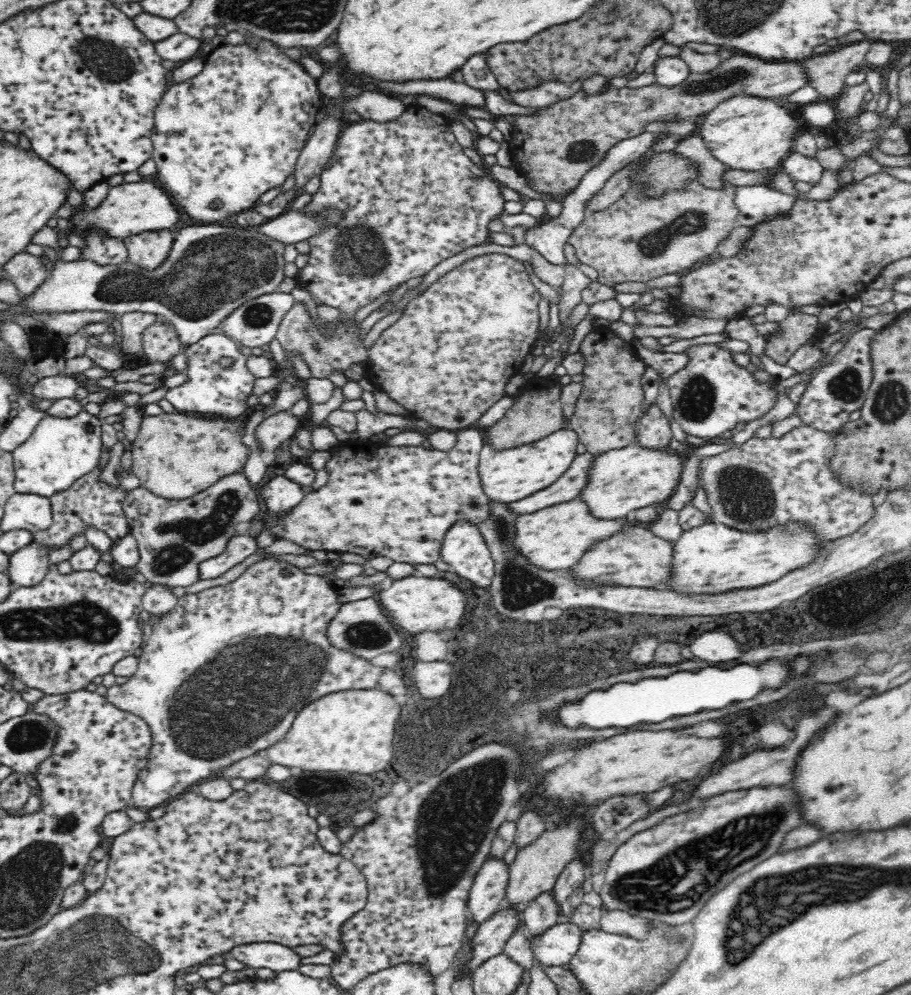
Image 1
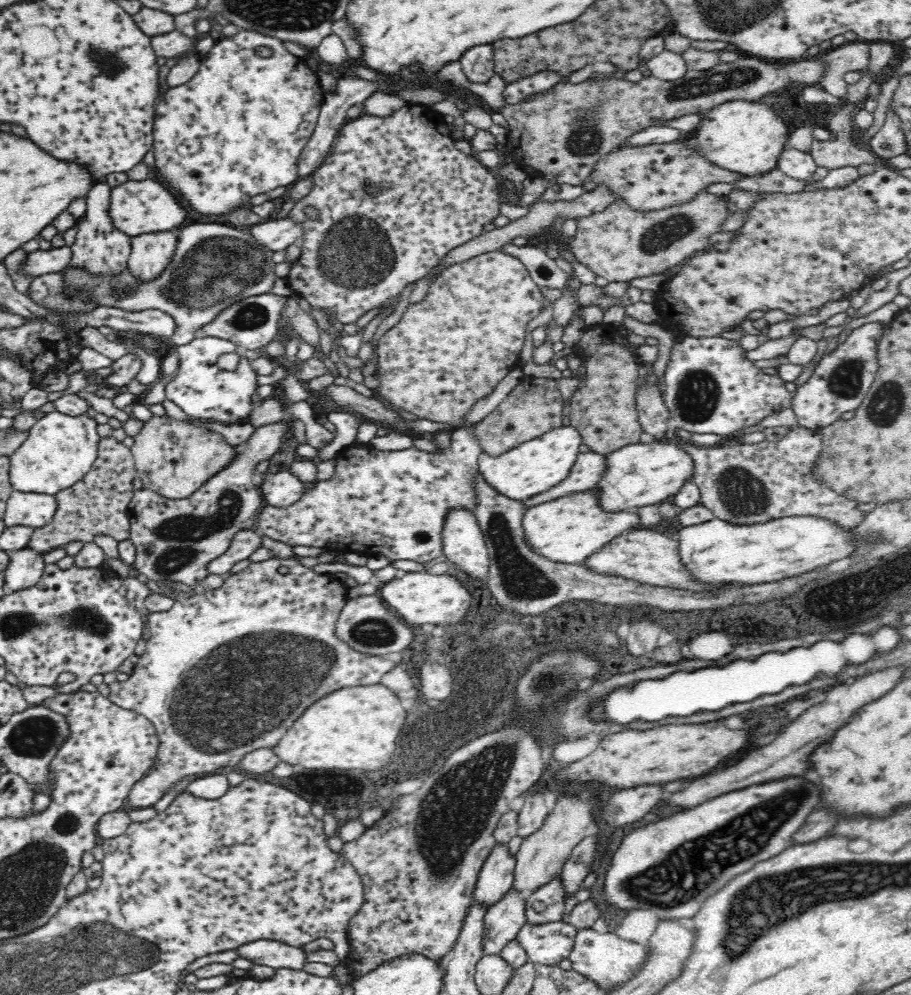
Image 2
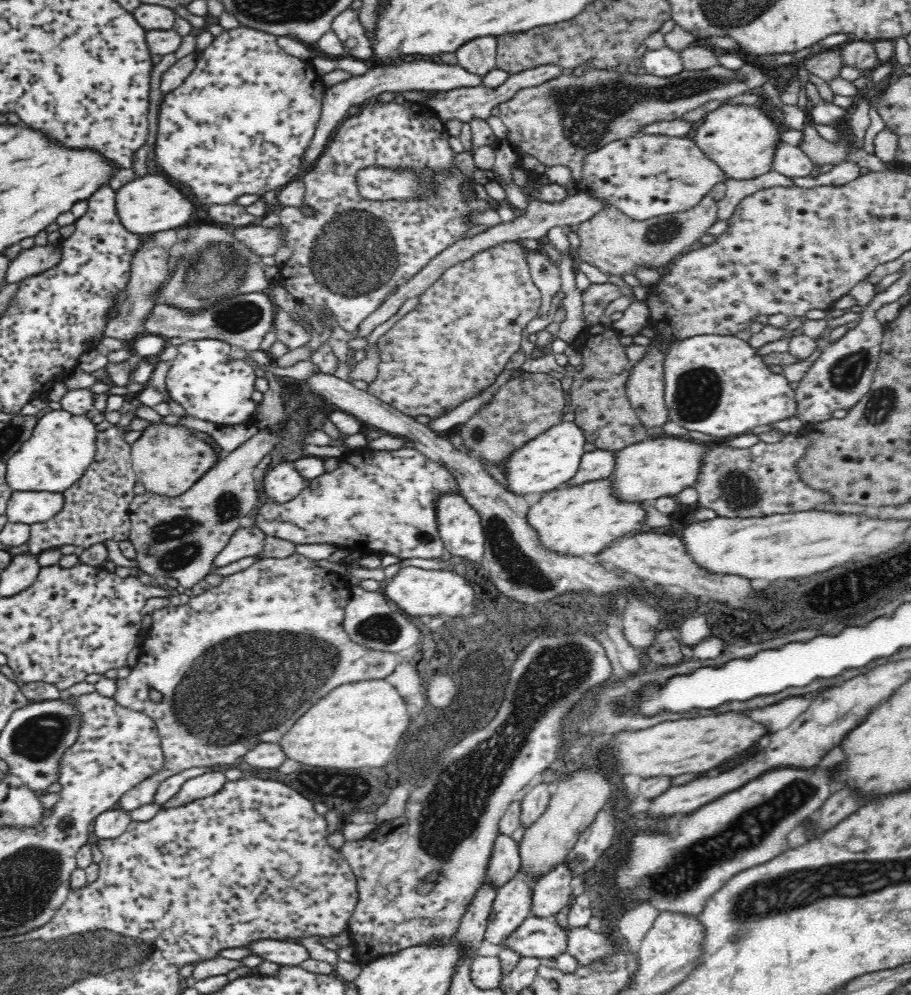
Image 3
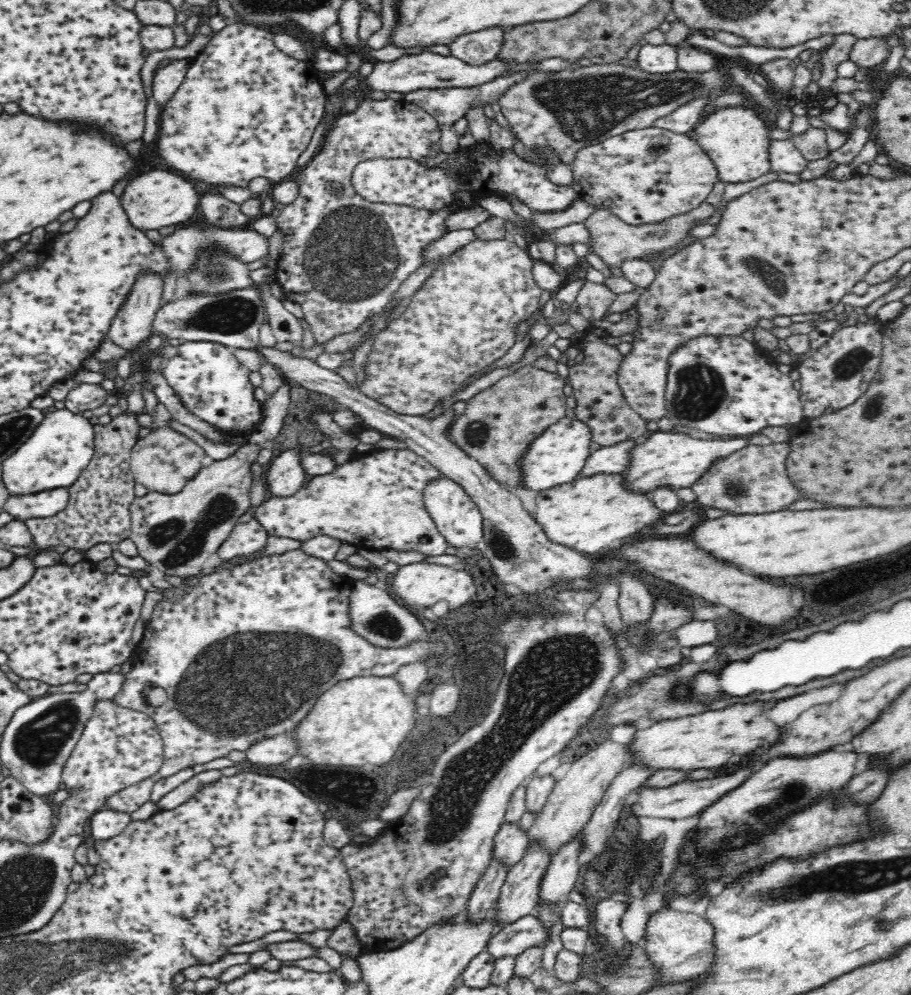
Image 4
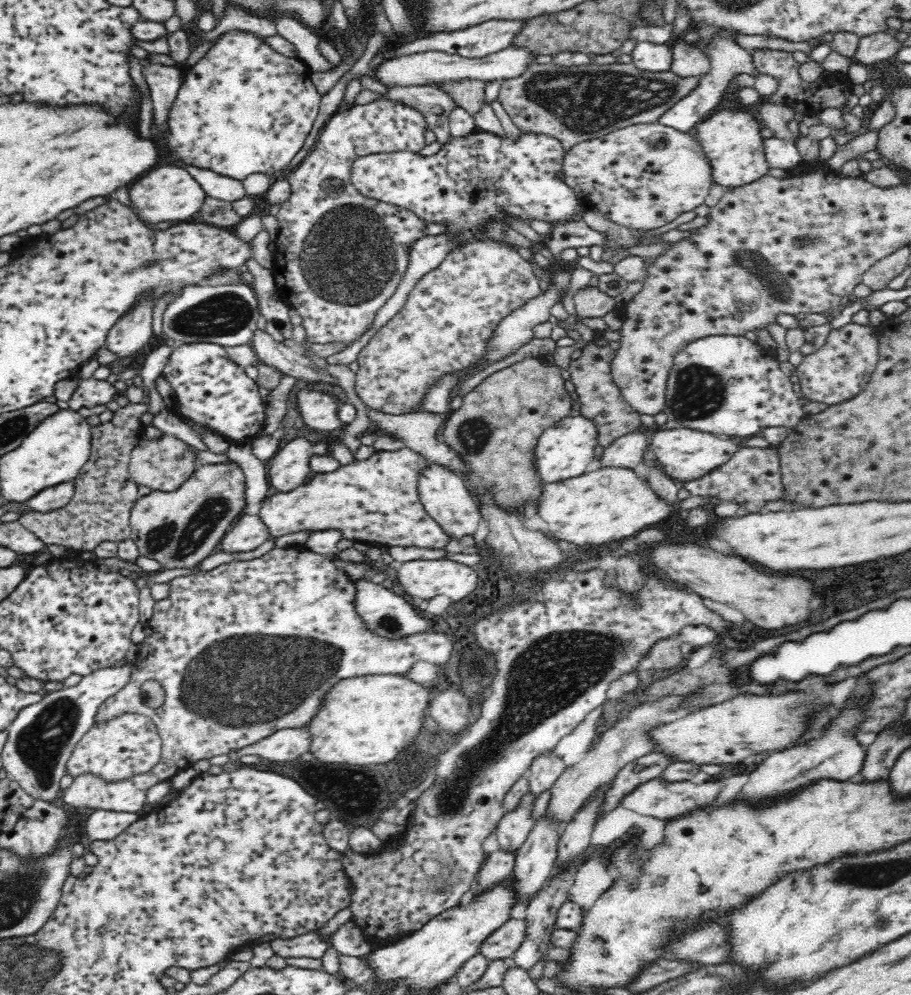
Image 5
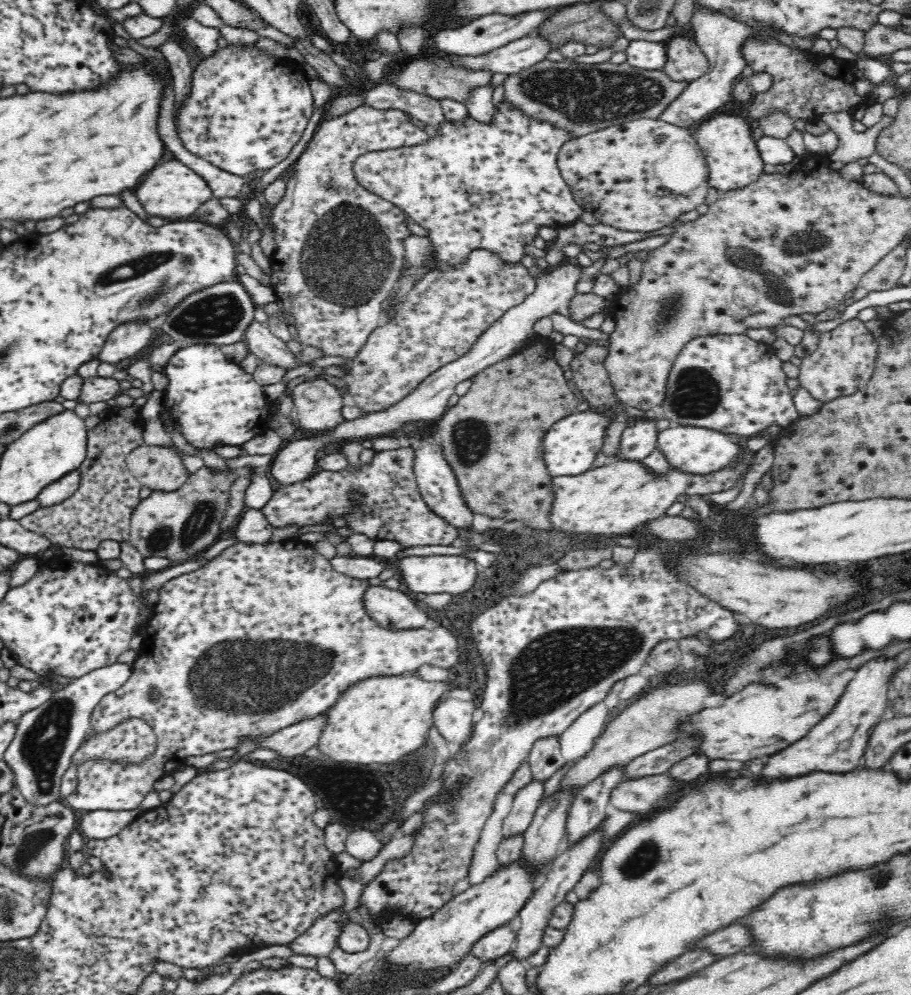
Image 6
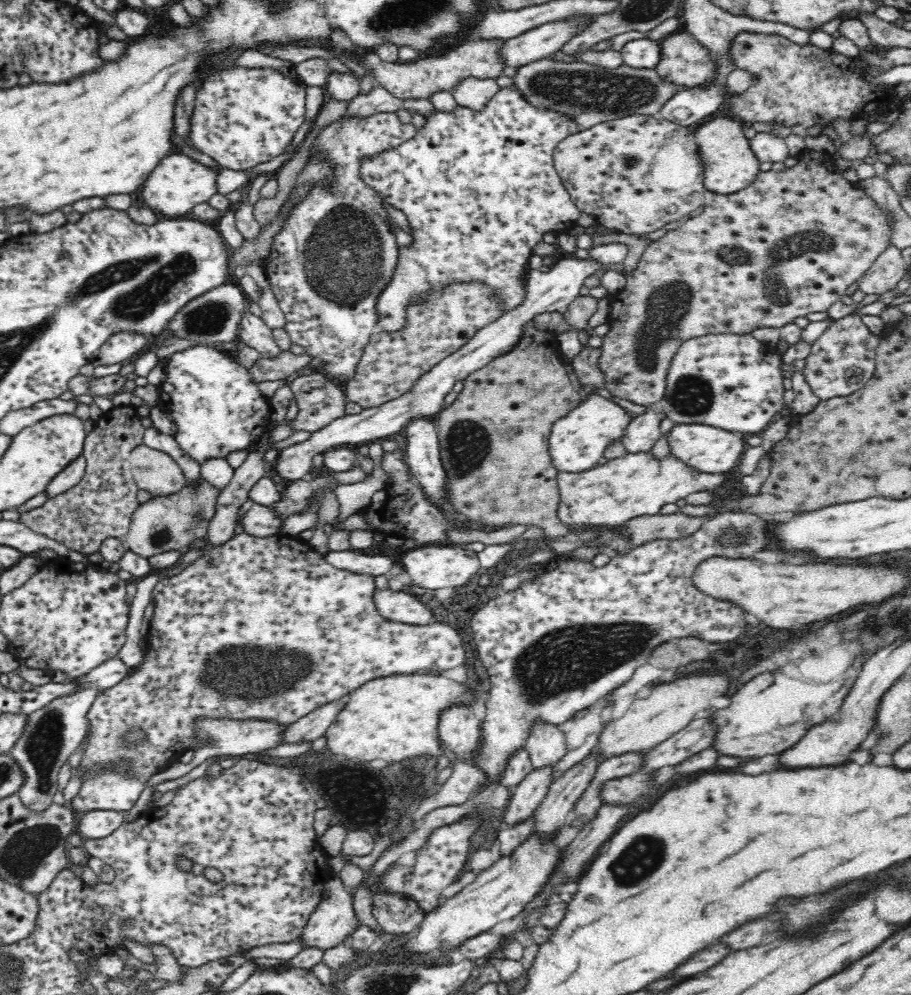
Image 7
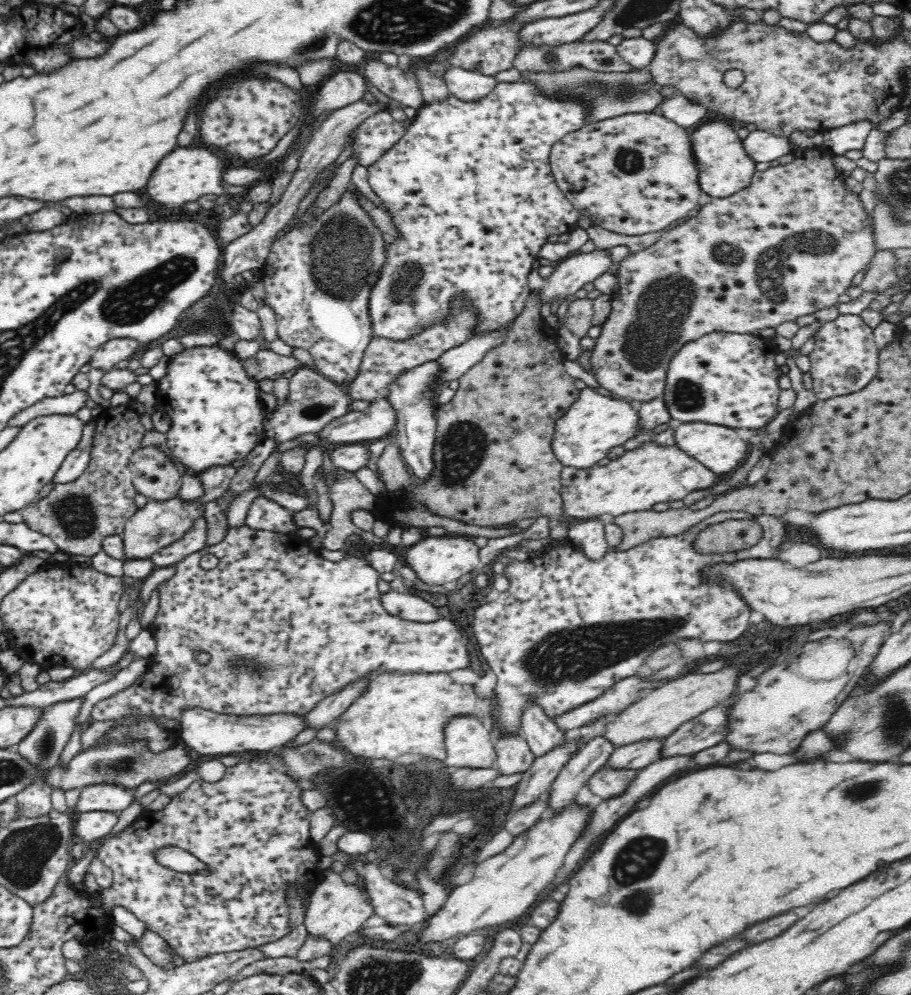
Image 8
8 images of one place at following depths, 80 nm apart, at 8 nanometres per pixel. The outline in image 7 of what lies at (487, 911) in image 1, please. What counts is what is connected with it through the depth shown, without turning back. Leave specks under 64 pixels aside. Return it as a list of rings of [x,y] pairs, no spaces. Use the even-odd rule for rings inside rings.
[[[552,769],[533,770],[518,784],[518,788],[512,793],[510,808],[502,817],[502,822],[506,823],[506,826],[513,827],[533,816],[549,792]]]

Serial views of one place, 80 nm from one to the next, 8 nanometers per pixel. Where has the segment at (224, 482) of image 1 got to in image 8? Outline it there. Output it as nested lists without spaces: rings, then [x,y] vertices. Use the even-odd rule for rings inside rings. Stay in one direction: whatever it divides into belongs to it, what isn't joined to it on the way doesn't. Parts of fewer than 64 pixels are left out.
[[[179,494],[170,500],[149,500],[142,508],[126,521],[123,538],[125,558],[150,558],[152,554],[170,546],[180,540],[193,528],[193,524],[200,518],[206,518],[205,504],[194,500],[183,500]]]

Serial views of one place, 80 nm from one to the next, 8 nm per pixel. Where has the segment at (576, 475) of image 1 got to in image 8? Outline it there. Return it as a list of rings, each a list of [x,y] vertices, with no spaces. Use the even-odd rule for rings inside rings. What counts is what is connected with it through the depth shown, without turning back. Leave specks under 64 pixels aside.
[[[662,398],[638,404],[637,411],[638,430],[622,444],[626,451],[636,450],[640,445],[654,441],[656,427],[672,420]]]

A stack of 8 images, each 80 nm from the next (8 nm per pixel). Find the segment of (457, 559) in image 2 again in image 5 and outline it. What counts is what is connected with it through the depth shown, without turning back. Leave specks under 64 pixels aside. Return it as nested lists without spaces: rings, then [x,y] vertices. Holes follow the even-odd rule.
[[[430,463],[419,476],[419,497],[426,513],[442,527],[442,531],[450,536],[450,540],[460,541],[464,536],[475,534],[481,519],[479,504],[471,494],[465,480],[450,469]]]

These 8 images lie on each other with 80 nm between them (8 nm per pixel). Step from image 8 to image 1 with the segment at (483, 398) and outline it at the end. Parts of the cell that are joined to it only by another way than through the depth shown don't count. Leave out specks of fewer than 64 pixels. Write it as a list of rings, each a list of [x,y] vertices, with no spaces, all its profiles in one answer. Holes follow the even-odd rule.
[[[536,378],[535,381],[525,384],[516,394],[517,401],[506,412],[504,418],[494,426],[483,429],[485,437],[489,438],[493,448],[504,450],[542,440],[562,429],[564,417],[560,393],[561,385],[556,379]]]

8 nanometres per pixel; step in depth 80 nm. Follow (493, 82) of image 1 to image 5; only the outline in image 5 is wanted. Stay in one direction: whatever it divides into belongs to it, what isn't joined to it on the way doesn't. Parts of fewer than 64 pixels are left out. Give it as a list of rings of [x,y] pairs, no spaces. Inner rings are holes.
[[[494,20],[494,22],[484,22],[482,26],[472,26],[472,28],[458,30],[458,32],[452,34],[434,34],[431,37],[417,36],[409,41],[397,43],[397,49],[393,58],[436,50],[448,54],[460,55],[464,58],[479,59],[510,47],[512,38],[514,38],[514,35],[518,35],[523,23],[522,21],[502,22],[502,20]]]

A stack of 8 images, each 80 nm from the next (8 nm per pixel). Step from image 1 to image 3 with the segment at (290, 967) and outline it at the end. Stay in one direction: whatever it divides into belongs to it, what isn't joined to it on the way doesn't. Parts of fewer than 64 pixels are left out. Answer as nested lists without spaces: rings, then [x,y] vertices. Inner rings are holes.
[[[260,939],[245,945],[250,954],[259,956],[263,961],[273,962],[281,966],[300,967],[305,960],[310,959],[308,950],[299,942]]]

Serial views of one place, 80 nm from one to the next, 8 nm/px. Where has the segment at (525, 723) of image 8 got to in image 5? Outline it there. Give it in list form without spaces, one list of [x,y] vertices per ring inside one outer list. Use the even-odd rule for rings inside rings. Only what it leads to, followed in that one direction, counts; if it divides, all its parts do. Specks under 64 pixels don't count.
[[[555,754],[540,756],[534,760],[534,766],[524,776],[528,780],[531,796],[534,796],[536,800],[545,791],[551,791],[556,779],[565,770],[564,762]]]

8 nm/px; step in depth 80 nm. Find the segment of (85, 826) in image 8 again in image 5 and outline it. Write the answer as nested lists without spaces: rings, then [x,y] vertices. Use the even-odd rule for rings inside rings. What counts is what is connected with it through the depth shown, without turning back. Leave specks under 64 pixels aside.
[[[96,809],[86,820],[86,834],[94,841],[112,840],[139,817],[133,812]]]

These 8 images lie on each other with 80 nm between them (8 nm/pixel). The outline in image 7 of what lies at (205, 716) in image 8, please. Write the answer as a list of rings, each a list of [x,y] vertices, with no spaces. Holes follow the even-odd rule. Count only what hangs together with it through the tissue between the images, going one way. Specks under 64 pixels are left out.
[[[204,720],[204,722],[198,722],[198,724],[196,724],[196,735],[198,735],[198,739],[202,739],[202,741],[210,739],[210,741],[214,741],[214,746],[196,750],[190,764],[183,764],[176,761],[170,768],[154,774],[147,783],[147,786],[153,786],[167,780],[180,778],[211,757],[242,757],[243,755],[262,753],[264,750],[276,748],[281,744],[281,735],[286,728],[287,726],[279,726],[274,722],[261,722],[260,720],[254,720],[254,722],[251,722],[251,720],[246,720],[246,722],[235,722],[235,720]]]

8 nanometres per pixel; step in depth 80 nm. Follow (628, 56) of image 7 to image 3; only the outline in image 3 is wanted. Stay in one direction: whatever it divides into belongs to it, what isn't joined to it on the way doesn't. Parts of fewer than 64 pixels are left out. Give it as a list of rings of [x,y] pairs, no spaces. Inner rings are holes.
[[[668,47],[645,51],[640,59],[646,72],[654,77],[673,77],[684,70],[679,52]]]

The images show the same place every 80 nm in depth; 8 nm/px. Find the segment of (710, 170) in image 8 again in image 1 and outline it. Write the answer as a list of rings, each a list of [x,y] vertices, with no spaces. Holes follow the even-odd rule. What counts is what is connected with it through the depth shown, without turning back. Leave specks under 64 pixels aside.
[[[740,95],[721,102],[700,121],[700,136],[710,148],[713,157],[732,169],[746,171],[777,170],[781,162],[793,150],[793,142],[800,134],[800,124],[786,107],[778,105],[773,99]]]

